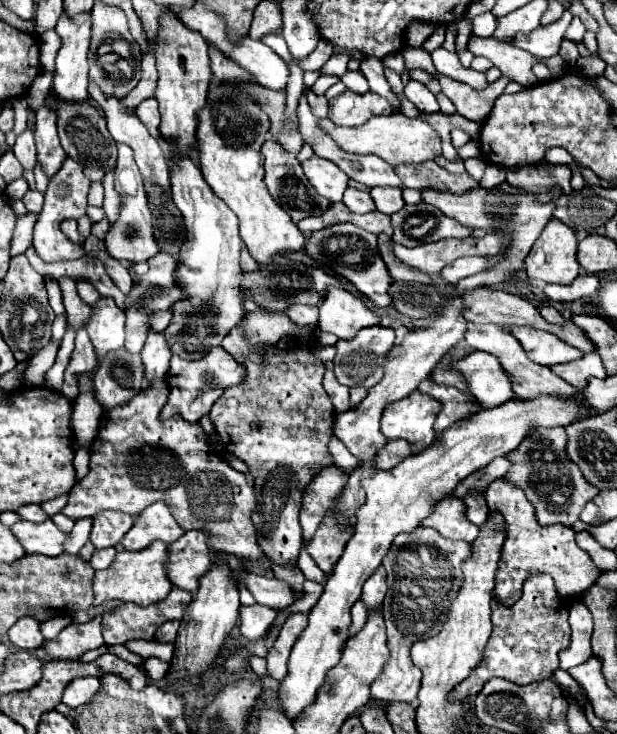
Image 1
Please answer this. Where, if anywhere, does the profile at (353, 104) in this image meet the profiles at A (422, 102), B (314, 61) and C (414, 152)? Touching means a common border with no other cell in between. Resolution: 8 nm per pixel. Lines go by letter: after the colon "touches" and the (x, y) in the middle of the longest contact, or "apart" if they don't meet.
A: apart
B: apart
C: touches (360, 124)

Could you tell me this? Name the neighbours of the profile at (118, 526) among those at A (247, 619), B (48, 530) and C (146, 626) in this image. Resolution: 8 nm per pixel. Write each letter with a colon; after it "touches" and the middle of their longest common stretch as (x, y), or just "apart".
A: apart
B: apart
C: apart

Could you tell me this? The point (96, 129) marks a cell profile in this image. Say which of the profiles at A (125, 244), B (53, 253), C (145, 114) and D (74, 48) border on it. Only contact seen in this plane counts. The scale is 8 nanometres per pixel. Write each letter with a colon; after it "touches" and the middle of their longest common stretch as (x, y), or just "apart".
A: touches (116, 156)
B: touches (82, 165)
C: apart
D: touches (71, 101)

